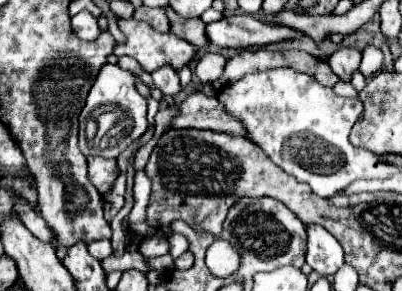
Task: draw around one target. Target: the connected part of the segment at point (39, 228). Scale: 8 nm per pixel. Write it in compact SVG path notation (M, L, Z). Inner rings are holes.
M18 200L16 212L20 214L24 226L26 226L34 236L38 236L38 238L40 238L42 242L46 242L46 244L52 244L52 246L56 244L56 238L54 238L54 234L52 234L54 230L50 230L48 224L46 224L46 220L42 220L42 216L38 216L36 210L28 208L28 204L26 204L24 200Z

